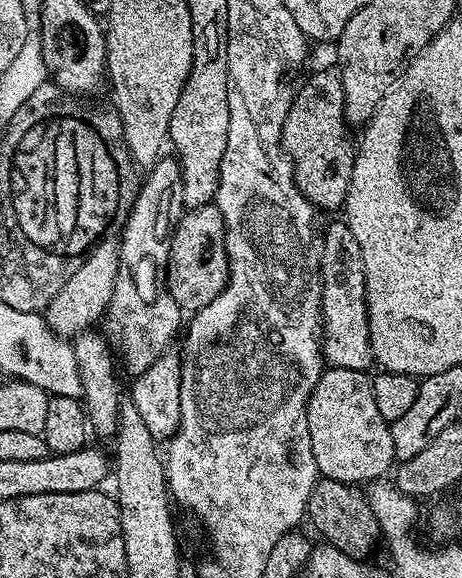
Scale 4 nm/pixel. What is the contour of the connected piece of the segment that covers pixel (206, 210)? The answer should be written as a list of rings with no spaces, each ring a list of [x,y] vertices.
[[[208,205],[197,207],[186,212],[187,216],[180,218],[174,224],[171,236],[171,260],[167,263],[167,279],[169,280],[169,293],[177,300],[184,312],[194,313],[209,305],[213,297],[217,297],[225,289],[227,278],[231,275],[231,266],[227,260],[227,245],[223,214],[218,207]]]

